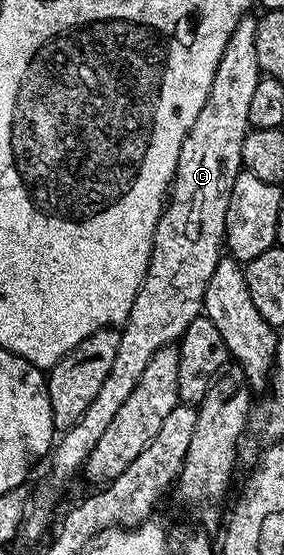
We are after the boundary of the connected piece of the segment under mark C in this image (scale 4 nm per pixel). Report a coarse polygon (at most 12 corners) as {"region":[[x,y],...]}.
{"region":[[257,20],[230,33],[182,141],[114,366],[59,436],[23,538],[204,310],[262,72]]}

